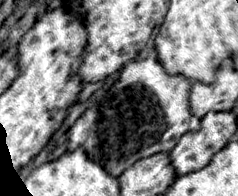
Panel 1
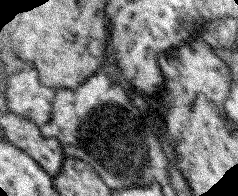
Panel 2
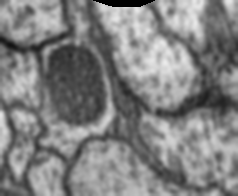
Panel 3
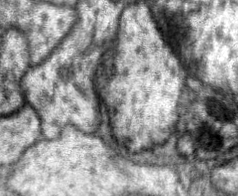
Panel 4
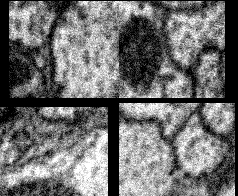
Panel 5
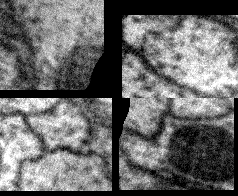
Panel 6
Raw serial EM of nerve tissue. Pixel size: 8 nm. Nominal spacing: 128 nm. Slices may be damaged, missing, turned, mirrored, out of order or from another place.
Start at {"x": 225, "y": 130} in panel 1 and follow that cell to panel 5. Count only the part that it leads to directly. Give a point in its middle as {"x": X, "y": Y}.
{"x": 217, "y": 114}

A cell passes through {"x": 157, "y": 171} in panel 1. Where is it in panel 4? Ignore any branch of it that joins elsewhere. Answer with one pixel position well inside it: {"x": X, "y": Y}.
{"x": 14, "y": 8}

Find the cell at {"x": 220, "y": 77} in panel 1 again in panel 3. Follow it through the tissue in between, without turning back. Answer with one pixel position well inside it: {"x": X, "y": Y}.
{"x": 46, "y": 175}

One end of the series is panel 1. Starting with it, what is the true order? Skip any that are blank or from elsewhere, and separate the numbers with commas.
1, 2, 3, 6, 5, 4

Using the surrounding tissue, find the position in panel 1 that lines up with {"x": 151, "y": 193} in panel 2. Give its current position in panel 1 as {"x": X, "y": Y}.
{"x": 77, "y": 166}

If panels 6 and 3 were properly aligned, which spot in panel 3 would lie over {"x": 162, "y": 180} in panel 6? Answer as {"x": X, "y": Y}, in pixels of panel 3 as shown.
{"x": 105, "y": 45}

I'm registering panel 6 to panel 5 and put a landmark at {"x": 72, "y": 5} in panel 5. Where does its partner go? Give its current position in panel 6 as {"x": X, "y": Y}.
{"x": 149, "y": 47}

